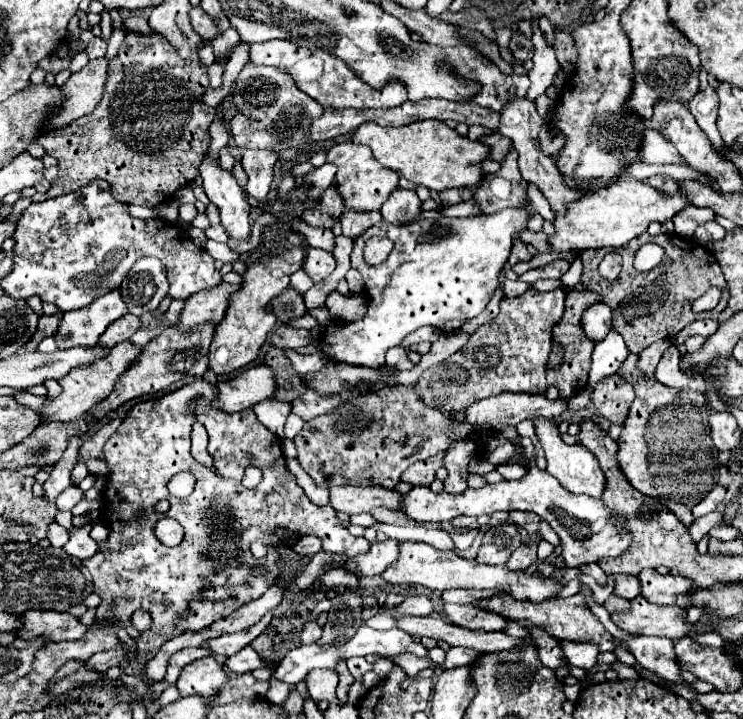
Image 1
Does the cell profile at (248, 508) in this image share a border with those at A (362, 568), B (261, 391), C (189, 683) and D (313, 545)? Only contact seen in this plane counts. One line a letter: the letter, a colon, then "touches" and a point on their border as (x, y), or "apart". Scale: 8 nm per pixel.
A: touches (360, 552)
B: touches (223, 409)
C: apart
D: touches (312, 535)

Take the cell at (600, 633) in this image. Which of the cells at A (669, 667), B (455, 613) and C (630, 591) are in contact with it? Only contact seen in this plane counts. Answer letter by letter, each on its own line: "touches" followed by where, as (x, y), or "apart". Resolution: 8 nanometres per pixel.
A: touches (598, 619)
B: touches (500, 614)
C: apart

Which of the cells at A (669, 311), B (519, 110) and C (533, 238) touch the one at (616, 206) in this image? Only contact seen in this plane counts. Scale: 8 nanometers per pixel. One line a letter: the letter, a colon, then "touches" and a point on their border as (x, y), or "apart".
A: touches (612, 247)
B: touches (569, 202)
C: touches (549, 243)

